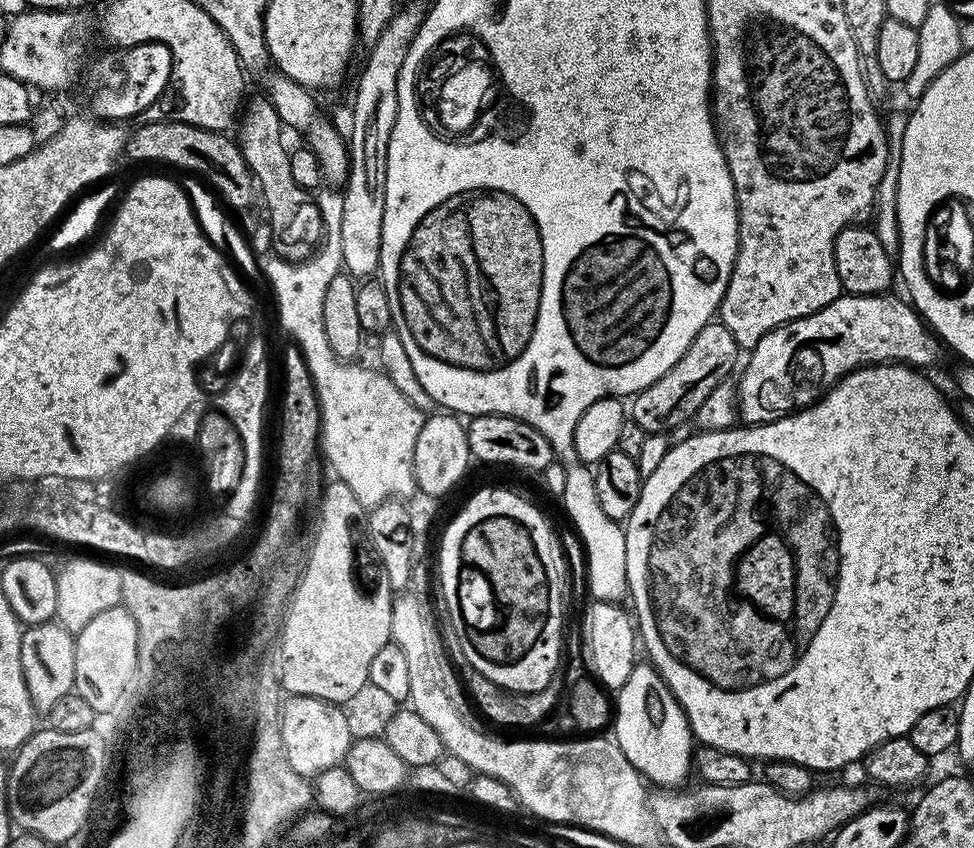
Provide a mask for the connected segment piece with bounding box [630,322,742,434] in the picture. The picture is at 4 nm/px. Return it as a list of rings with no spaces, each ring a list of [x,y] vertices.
[[[713,322],[698,330],[698,338],[686,346],[686,354],[658,378],[658,382],[650,382],[630,400],[630,419],[642,426],[645,434],[649,432],[671,433],[679,424],[687,424],[706,401],[710,392],[737,371],[736,359],[742,356],[742,349],[734,342],[734,334],[726,330],[726,326]]]

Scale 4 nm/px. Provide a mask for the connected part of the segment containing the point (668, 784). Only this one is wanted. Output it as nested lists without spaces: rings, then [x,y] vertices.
[[[638,662],[634,670],[630,670],[630,678],[626,678],[626,686],[618,689],[614,696],[614,739],[617,746],[626,754],[626,758],[637,768],[645,781],[652,780],[664,790],[672,790],[683,785],[688,771],[693,771],[694,737],[688,719],[674,694],[666,686],[666,682],[658,674],[658,670],[650,662]]]

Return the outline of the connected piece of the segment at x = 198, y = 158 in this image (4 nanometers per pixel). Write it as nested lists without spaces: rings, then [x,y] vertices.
[[[178,118],[172,120],[156,120],[153,124],[144,124],[136,128],[127,137],[124,146],[124,156],[132,160],[153,160],[156,164],[173,164],[184,172],[201,172],[214,187],[220,191],[220,196],[232,208],[248,208],[252,204],[252,195],[257,195],[258,189],[252,179],[252,171],[240,153],[240,145],[224,132],[211,132],[193,124],[183,124]]]

